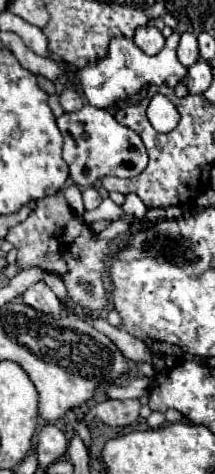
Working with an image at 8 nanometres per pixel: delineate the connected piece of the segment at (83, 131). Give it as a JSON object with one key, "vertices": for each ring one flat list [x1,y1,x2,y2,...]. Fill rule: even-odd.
{"vertices":[[85,104,79,112,59,116,57,126,63,134,63,160,69,164,69,176,79,188,89,188,103,176,133,178,147,166,147,152,139,134,121,126,109,110]]}

